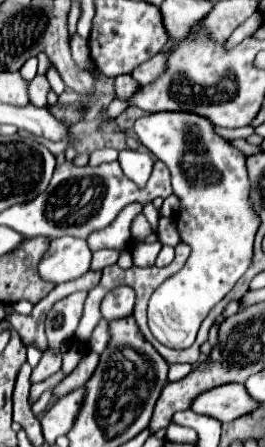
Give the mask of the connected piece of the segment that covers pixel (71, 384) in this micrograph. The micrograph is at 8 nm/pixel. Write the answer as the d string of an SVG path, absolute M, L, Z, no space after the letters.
M89 351L79 361L79 365L53 389L53 395L61 397L61 395L67 395L67 393L83 387L83 383L87 383L87 379L91 379L91 375L95 373L95 367L97 365L99 365L99 355L95 351Z

